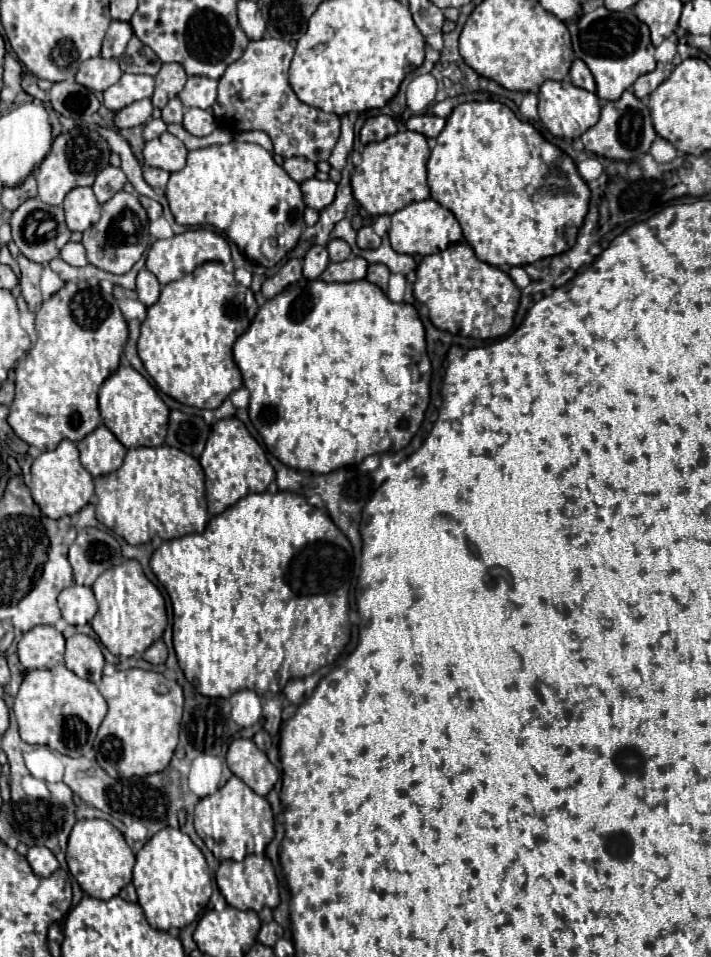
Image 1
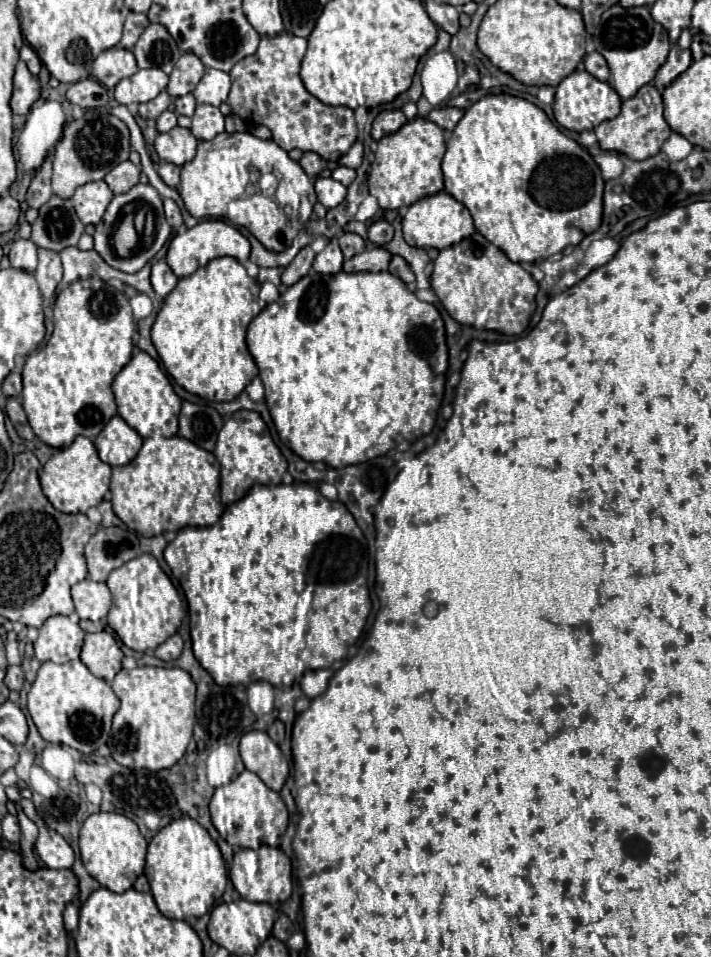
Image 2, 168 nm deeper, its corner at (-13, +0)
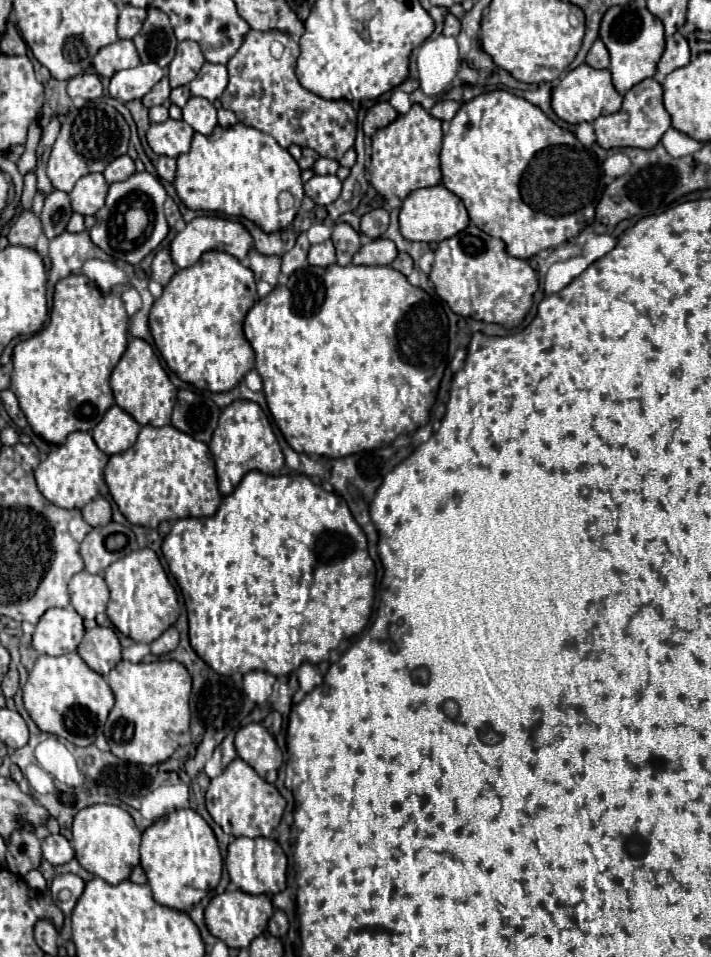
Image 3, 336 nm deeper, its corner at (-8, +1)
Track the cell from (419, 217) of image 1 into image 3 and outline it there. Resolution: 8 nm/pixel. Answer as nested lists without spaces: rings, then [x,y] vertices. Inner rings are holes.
[[[437,184],[437,186],[431,186],[431,188],[413,190],[403,200],[401,214],[399,214],[399,224],[401,224],[401,234],[407,240],[441,242],[441,240],[451,238],[457,232],[465,230],[465,226],[469,224],[469,214],[467,214],[467,210],[465,210],[465,206],[463,206],[459,196],[455,196],[443,184]]]

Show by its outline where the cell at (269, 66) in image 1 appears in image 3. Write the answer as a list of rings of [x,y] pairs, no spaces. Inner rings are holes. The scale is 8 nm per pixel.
[[[249,30],[243,38],[241,48],[227,64],[229,84],[221,96],[221,104],[223,108],[233,110],[243,124],[273,136],[283,148],[289,148],[291,144],[309,146],[323,158],[341,160],[355,142],[357,114],[347,100],[323,100],[317,94],[305,90],[295,76],[297,56],[299,46],[287,34],[277,30]],[[273,40],[281,40],[281,44],[285,46],[285,52],[279,60],[269,52],[269,44]],[[293,112],[299,112],[297,120],[289,118]]]

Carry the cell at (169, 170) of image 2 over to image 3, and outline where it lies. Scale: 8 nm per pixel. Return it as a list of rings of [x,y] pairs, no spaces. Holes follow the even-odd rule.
[[[159,156],[157,164],[155,164],[155,170],[157,170],[159,178],[163,178],[167,182],[173,182],[173,178],[175,178],[175,158]]]

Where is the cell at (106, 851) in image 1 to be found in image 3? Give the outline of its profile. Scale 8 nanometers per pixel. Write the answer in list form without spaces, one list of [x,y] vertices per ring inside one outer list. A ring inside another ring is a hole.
[[[93,804],[79,810],[73,818],[73,850],[79,864],[93,876],[109,884],[119,884],[129,878],[131,870],[139,864],[141,832],[137,830],[129,812],[113,804]]]

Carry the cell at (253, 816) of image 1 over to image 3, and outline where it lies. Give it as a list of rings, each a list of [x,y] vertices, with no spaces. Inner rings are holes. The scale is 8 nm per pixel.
[[[235,758],[217,778],[211,780],[207,788],[207,810],[215,824],[219,824],[225,832],[231,832],[233,836],[270,837],[281,822],[285,798],[273,784],[265,782],[245,760]]]

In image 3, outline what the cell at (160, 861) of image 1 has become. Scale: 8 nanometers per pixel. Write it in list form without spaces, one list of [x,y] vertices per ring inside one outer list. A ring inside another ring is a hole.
[[[183,808],[155,820],[143,832],[141,866],[149,878],[149,886],[157,902],[189,912],[217,888],[223,872],[223,858],[211,826],[195,810]]]

